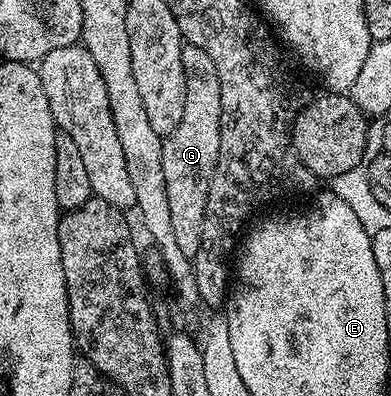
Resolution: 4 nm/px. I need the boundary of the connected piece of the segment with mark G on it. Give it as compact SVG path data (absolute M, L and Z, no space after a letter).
M185 43L181 48L181 60L185 70L185 100L183 118L170 135L164 136L163 185L167 185L167 205L171 212L171 226L175 233L175 245L183 253L192 256L199 253L203 241L203 221L207 209L207 193L215 173L219 157L221 136L221 86L215 61L207 57L202 47Z

